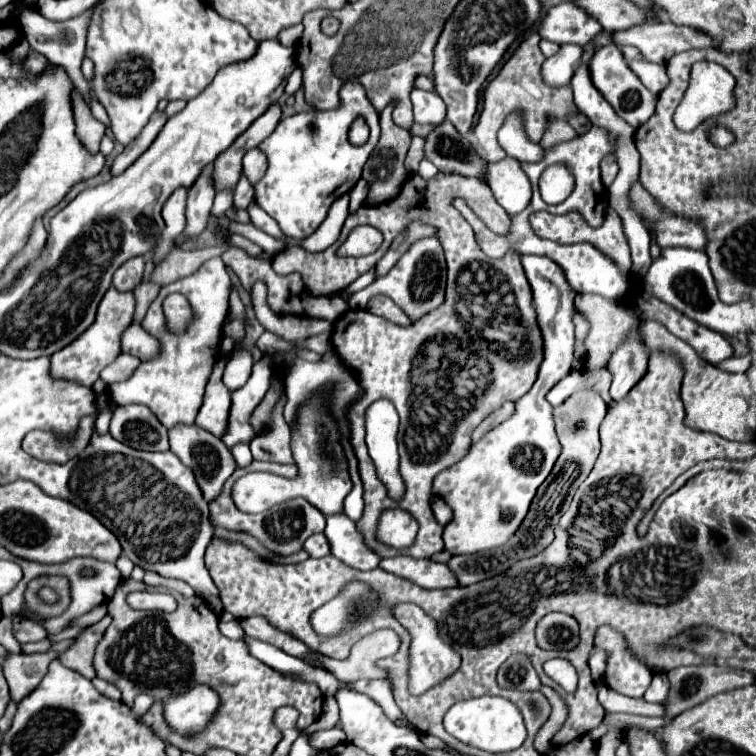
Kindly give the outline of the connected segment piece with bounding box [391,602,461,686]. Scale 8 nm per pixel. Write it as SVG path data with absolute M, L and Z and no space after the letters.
M403 602L403 604L395 604L391 608L393 616L413 634L413 652L411 656L411 668L409 668L409 680L423 680L423 686L437 686L443 680L447 680L459 666L461 666L461 656L447 644L441 640L439 630L437 630L437 622L433 618L429 618L421 608L417 608L411 602Z

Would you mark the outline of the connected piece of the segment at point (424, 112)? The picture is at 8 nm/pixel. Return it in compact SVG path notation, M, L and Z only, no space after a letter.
M413 90L411 100L413 100L415 122L439 126L445 120L445 102L439 98L439 94L425 92L425 90Z

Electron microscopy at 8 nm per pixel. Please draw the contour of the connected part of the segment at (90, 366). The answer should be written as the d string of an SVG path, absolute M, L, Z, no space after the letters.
M111 286L97 308L97 318L93 326L85 334L81 334L73 344L65 346L65 350L59 350L57 354L51 356L51 374L55 378L67 378L83 386L93 386L93 382L99 378L99 372L121 354L121 334L125 328L133 324L133 314L135 314L133 292L119 292Z

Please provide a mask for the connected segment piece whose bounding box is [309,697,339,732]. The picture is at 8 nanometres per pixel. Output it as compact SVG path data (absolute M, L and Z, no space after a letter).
M326 697L323 700L323 714L320 714L319 720L309 728L309 732L321 730L321 728L333 728L339 724L339 708L334 697Z

